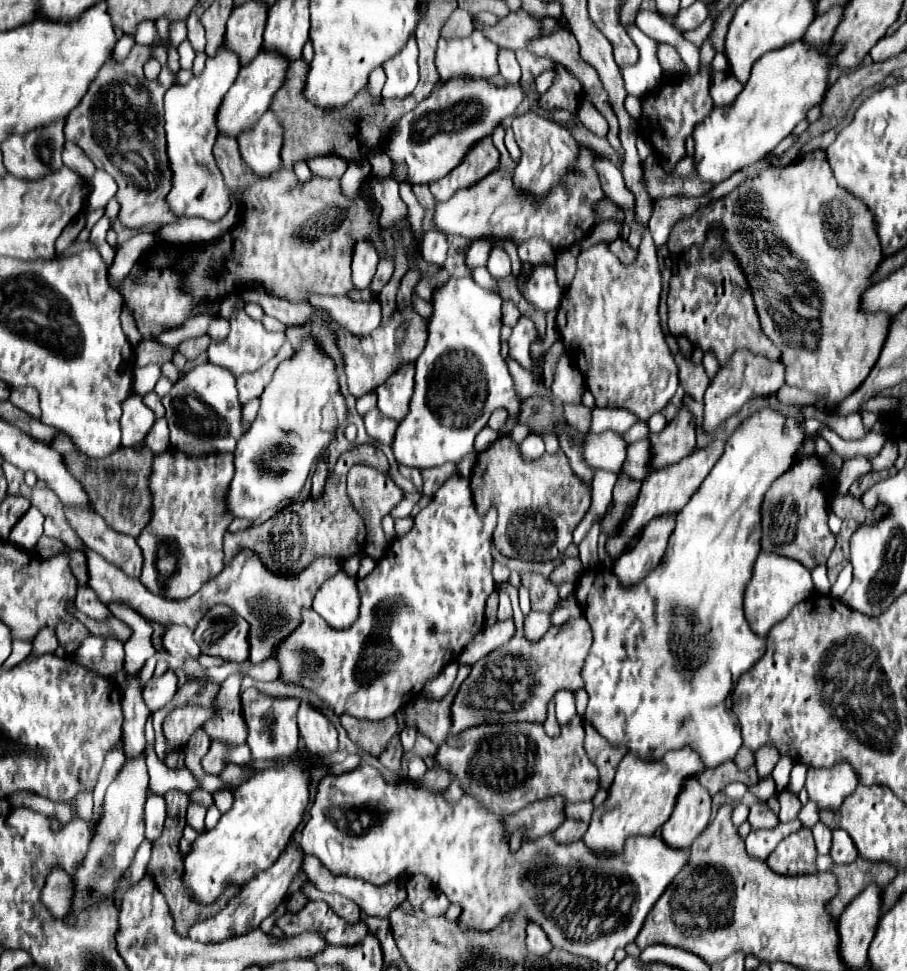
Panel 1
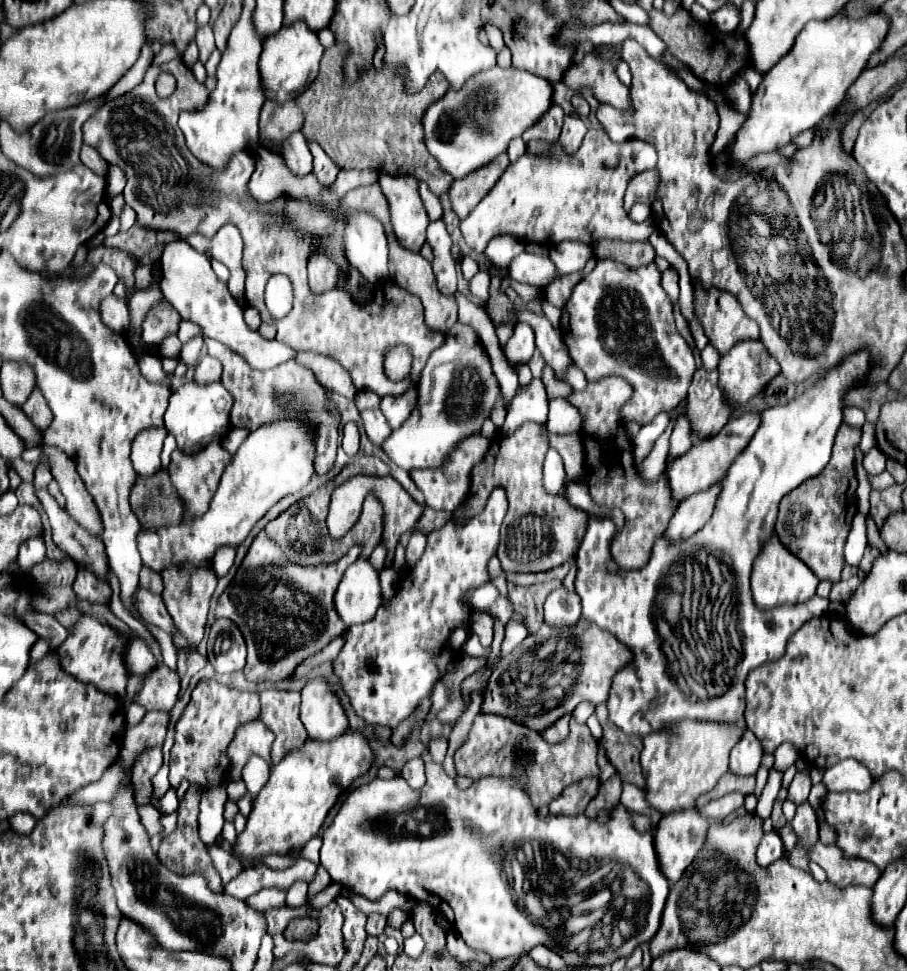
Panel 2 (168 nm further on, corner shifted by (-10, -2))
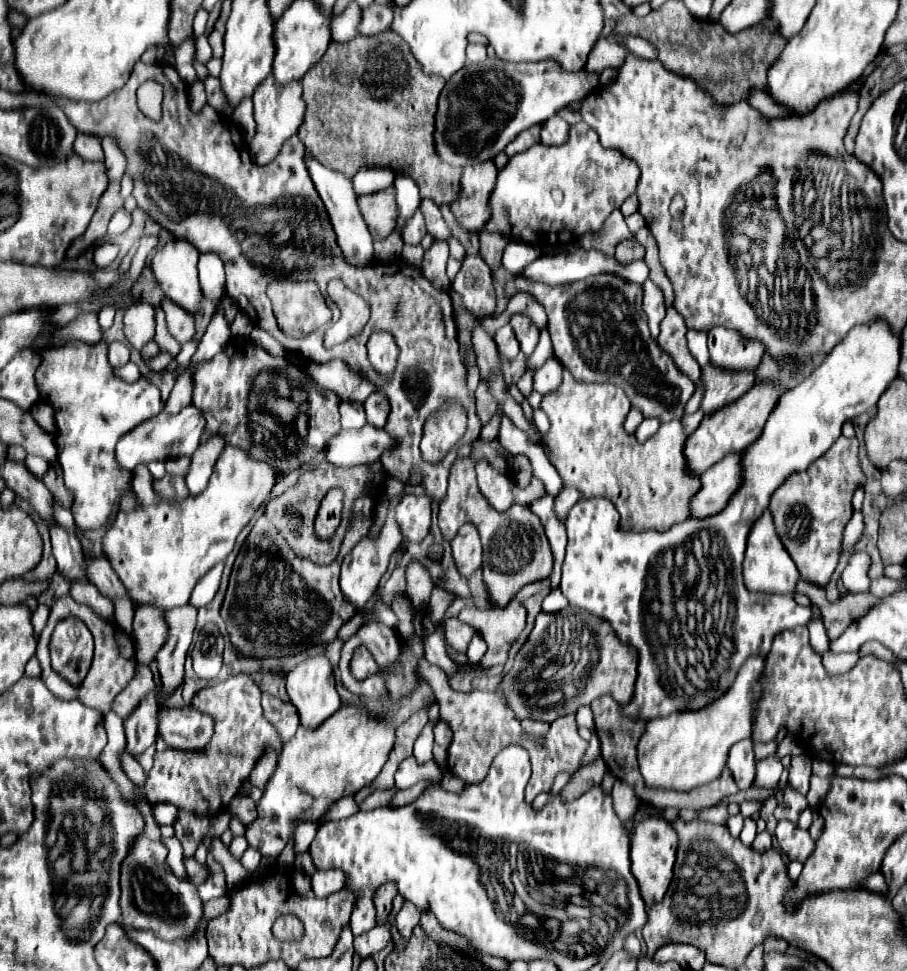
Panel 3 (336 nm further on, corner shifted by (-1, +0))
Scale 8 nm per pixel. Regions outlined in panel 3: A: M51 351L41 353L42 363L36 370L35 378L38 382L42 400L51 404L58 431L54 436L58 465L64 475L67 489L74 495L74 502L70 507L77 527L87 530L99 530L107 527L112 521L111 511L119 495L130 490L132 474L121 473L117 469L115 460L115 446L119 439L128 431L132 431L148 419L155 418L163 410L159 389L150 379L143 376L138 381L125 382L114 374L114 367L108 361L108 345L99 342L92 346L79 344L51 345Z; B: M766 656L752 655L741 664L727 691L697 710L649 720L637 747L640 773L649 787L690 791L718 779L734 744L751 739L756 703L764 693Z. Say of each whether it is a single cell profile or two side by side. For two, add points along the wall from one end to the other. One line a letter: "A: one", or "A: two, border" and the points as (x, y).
A: one
B: one

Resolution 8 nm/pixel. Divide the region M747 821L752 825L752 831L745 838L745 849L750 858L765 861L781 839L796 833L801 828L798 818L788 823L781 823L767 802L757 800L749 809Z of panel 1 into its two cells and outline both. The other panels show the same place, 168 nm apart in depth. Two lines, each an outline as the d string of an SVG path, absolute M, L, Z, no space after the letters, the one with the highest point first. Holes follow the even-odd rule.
M757 800L749 809L747 821L752 825L752 830L770 830L778 827L781 824L778 816L773 813L767 805L767 802Z
M798 818L788 823L778 824L778 827L770 830L752 830L745 838L745 849L750 858L765 861L781 839L796 833L796 830L801 828Z

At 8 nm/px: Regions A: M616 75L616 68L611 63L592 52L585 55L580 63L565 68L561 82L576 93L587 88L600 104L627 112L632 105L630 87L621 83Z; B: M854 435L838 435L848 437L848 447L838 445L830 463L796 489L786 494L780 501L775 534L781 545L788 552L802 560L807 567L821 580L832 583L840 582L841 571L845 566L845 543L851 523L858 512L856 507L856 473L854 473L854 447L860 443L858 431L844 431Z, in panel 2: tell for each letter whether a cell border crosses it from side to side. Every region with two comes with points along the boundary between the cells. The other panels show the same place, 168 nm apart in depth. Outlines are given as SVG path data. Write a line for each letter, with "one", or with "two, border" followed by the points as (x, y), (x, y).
A: one
B: one

